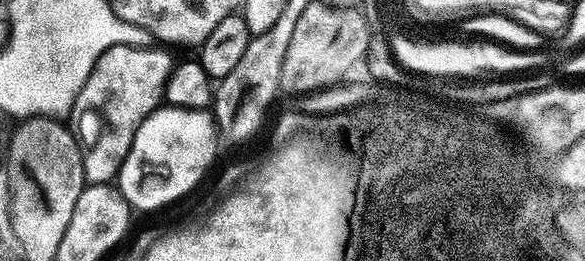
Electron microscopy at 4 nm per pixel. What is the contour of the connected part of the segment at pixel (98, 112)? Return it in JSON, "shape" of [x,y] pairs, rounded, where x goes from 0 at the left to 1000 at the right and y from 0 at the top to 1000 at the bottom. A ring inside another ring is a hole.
{"shape":[[[202,172],[186,180],[166,226],[152,303],[145,303],[145,333],[132,364],[125,395],[120,460],[128,464],[125,506],[133,529],[137,579],[142,586],[144,670],[147,705],[186,709],[202,682],[203,644],[221,594],[221,563],[227,563],[227,517],[234,517],[234,487],[248,471],[248,456],[274,402],[280,398],[279,352],[296,261],[294,192],[285,180],[234,180],[232,172]]]}

